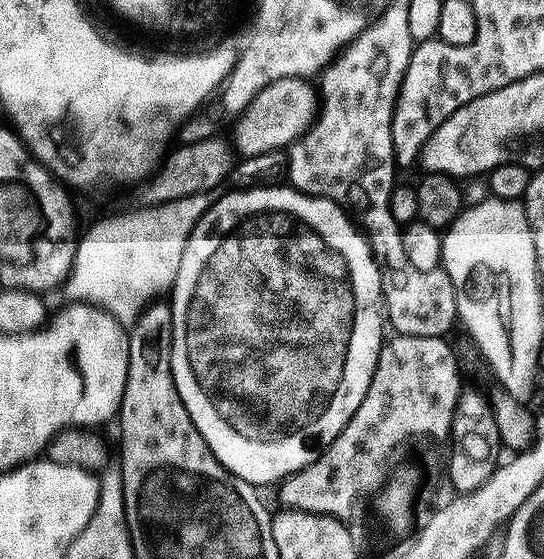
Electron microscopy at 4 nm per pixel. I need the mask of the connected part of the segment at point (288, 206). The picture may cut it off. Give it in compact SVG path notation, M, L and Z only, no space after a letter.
M288 184L250 190L236 188L231 192L233 194L217 197L198 220L191 236L186 240L182 264L178 264L178 276L170 291L172 371L178 396L182 396L182 404L186 404L190 420L194 420L210 452L234 476L246 480L251 486L265 488L271 482L283 483L298 471L305 470L340 435L342 428L346 428L354 412L358 412L370 388L380 348L386 338L386 322L382 317L380 269L371 254L367 239L353 225L349 215L330 199L301 194Z

